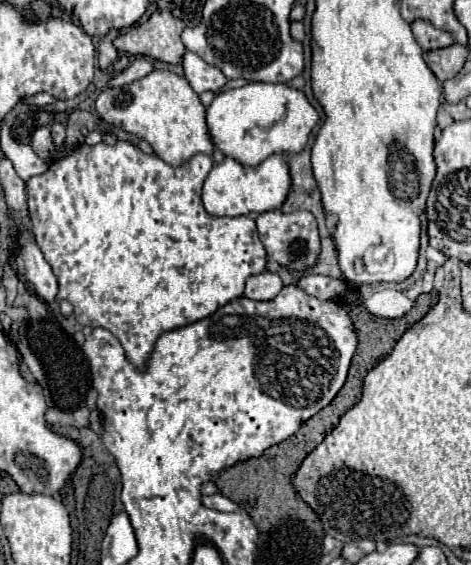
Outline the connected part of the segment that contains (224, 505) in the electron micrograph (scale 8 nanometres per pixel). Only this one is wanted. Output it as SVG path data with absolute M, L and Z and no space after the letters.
M221 493L201 497L201 505L209 507L209 509L215 509L215 511L237 511L239 509L239 505L235 505L231 499L223 497Z

